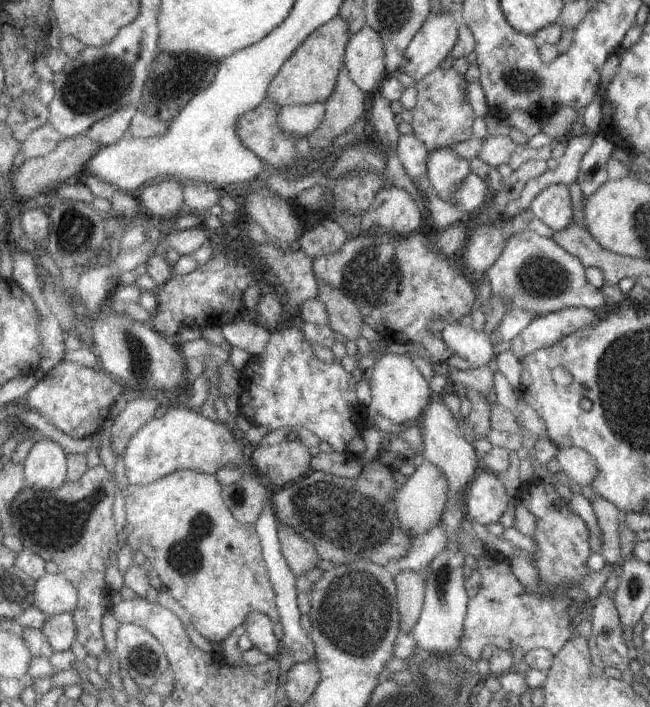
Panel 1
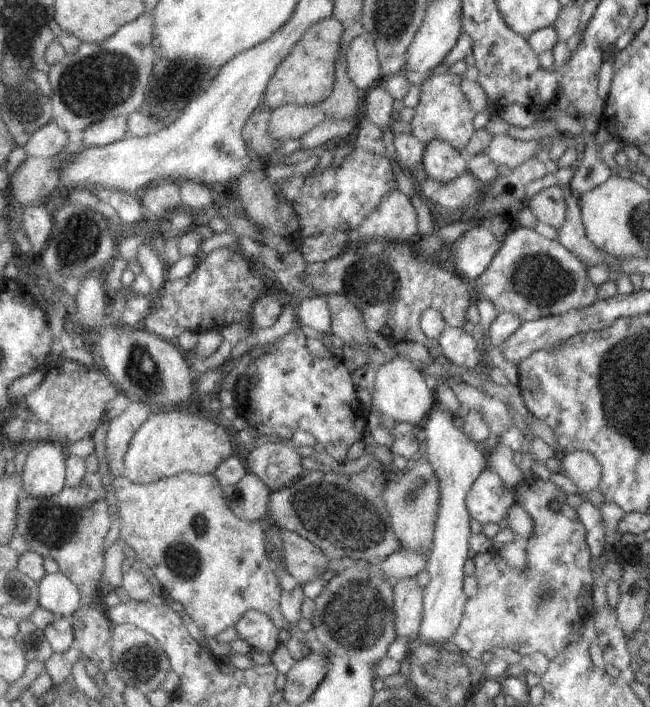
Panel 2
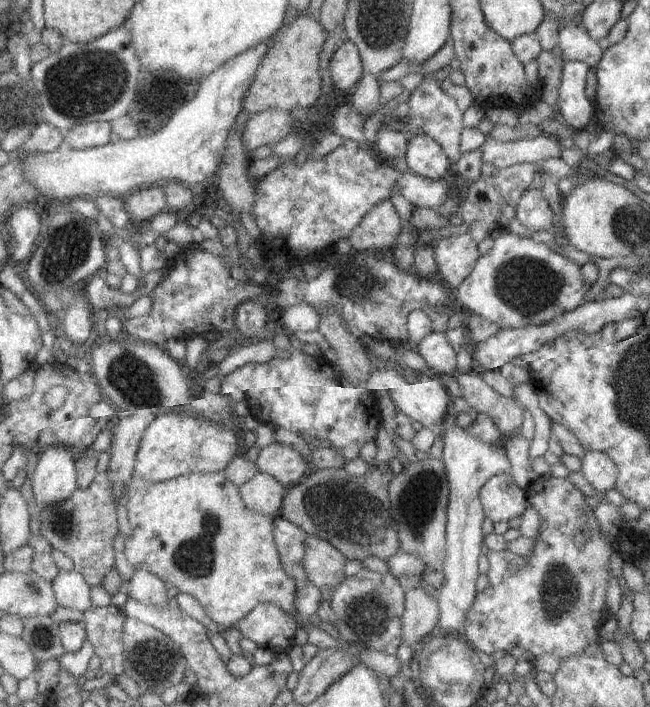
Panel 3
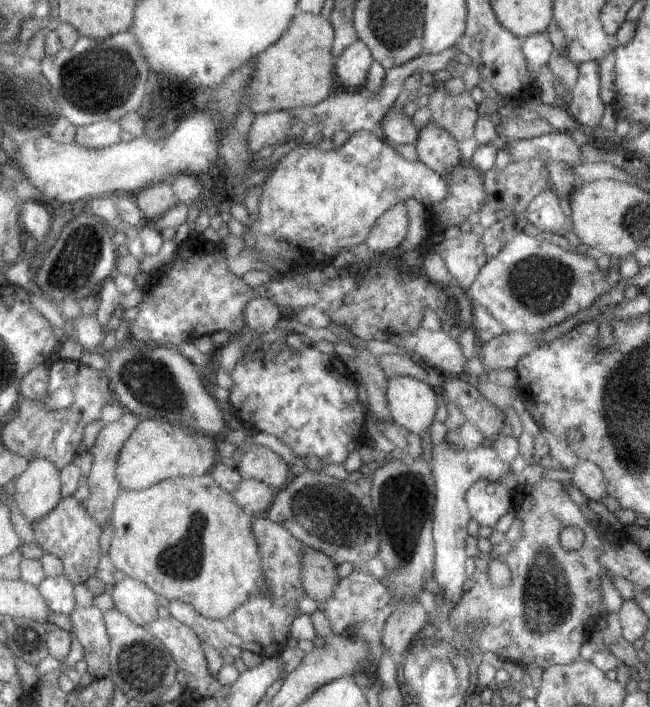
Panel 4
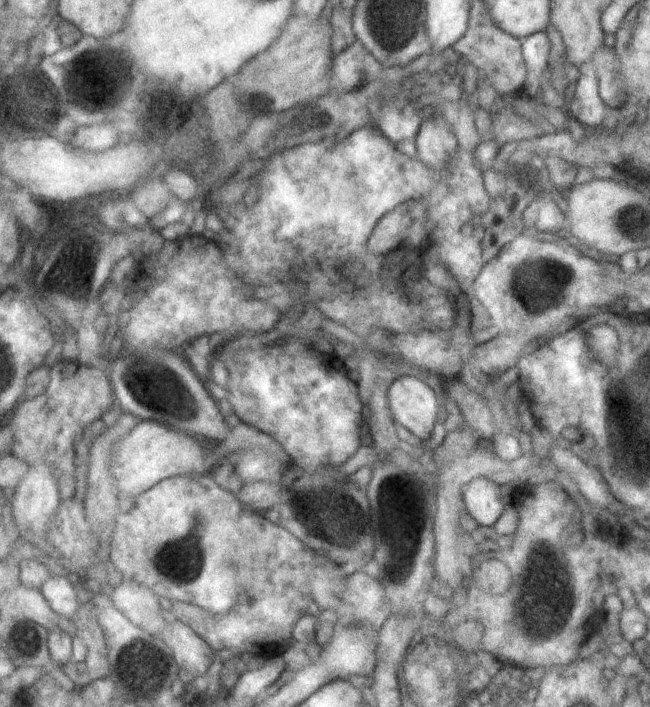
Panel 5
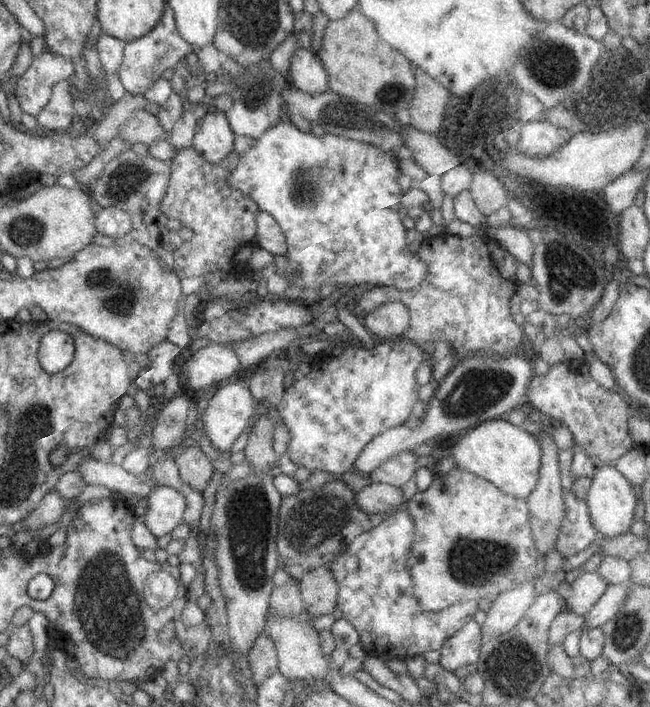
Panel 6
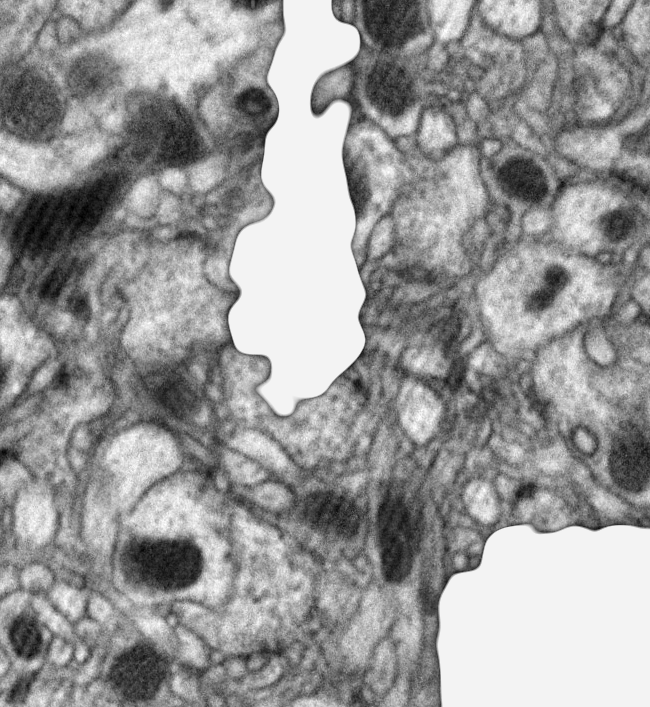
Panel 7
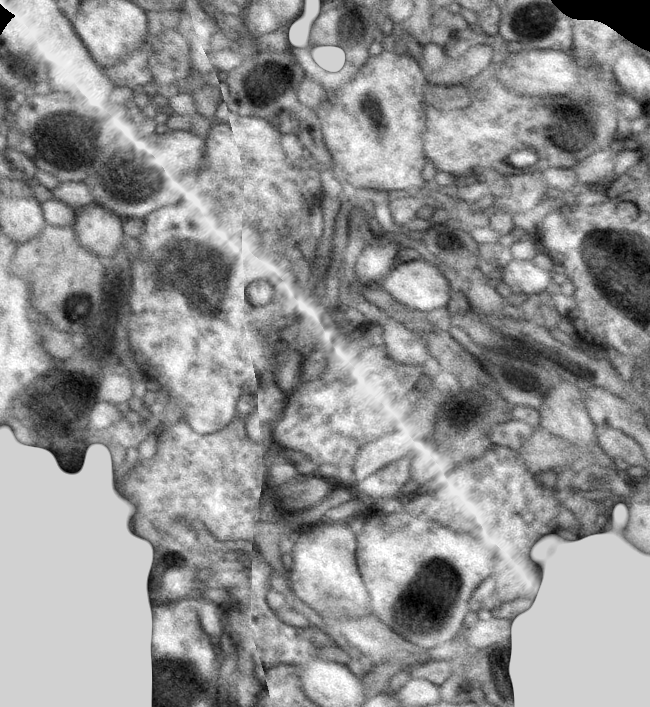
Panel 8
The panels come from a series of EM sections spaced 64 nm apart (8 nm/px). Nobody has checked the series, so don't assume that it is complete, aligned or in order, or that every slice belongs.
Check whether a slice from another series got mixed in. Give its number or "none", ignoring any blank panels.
none

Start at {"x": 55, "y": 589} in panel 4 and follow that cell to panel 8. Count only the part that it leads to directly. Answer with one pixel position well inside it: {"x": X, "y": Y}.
{"x": 418, "y": 692}

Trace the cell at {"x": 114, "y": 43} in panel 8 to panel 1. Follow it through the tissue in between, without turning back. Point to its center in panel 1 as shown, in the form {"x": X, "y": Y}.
{"x": 528, "y": 2}

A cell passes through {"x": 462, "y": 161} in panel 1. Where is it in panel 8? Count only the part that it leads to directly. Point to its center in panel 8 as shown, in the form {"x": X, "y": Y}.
{"x": 182, "y": 150}

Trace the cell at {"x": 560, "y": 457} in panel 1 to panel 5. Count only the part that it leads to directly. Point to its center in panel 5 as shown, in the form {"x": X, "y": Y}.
{"x": 592, "y": 486}

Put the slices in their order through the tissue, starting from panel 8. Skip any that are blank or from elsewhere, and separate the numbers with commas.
8, 7, 6, 5, 4, 3, 2, 1

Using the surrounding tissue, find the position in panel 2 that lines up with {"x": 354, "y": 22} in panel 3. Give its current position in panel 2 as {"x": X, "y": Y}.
{"x": 367, "y": 19}

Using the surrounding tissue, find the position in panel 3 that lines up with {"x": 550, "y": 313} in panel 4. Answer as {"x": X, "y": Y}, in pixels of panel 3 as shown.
{"x": 537, "y": 316}

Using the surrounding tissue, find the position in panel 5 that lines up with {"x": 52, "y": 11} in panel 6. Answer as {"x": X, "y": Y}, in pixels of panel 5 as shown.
{"x": 592, "y": 5}

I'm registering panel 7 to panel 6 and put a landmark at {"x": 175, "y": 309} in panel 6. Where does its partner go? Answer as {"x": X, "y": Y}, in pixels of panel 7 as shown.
{"x": 481, "y": 308}

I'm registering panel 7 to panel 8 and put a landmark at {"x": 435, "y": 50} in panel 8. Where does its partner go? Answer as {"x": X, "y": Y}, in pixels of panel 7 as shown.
{"x": 633, "y": 311}

